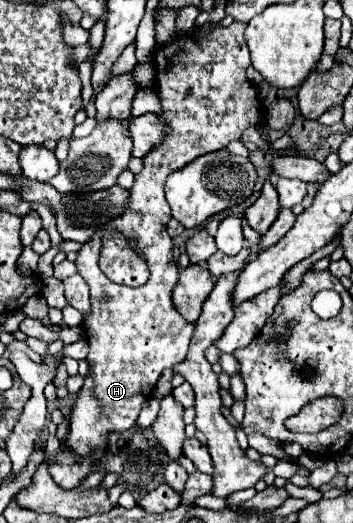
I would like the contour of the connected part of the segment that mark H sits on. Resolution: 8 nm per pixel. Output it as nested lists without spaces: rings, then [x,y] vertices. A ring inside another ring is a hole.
[[[232,22],[230,26],[212,28],[206,36],[176,36],[154,52],[156,80],[162,98],[160,116],[170,122],[170,132],[160,146],[144,156],[144,170],[136,174],[136,182],[130,188],[130,208],[124,210],[122,218],[106,224],[106,232],[120,232],[130,240],[146,260],[150,278],[138,288],[108,280],[102,270],[98,270],[102,232],[96,232],[92,240],[80,248],[76,258],[78,274],[90,286],[92,302],[92,314],[82,322],[90,344],[86,356],[90,370],[74,404],[70,432],[66,436],[68,446],[78,456],[106,448],[110,432],[132,428],[162,370],[184,360],[188,352],[194,324],[186,322],[172,304],[178,266],[172,258],[172,238],[166,232],[172,214],[164,198],[164,182],[168,174],[184,168],[202,154],[226,148],[232,140],[240,140],[248,126],[264,122],[256,86],[250,84],[244,74],[250,64],[244,30],[246,24]]]

